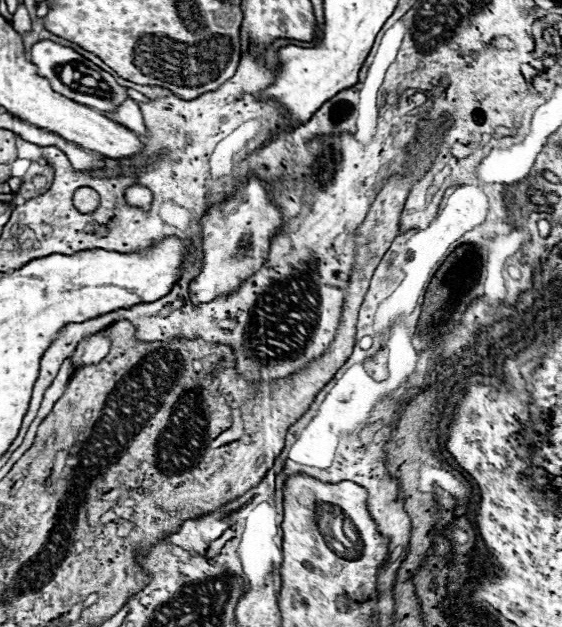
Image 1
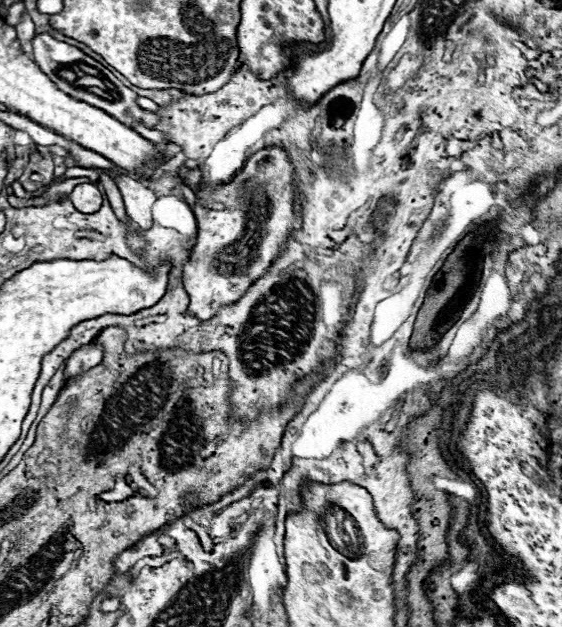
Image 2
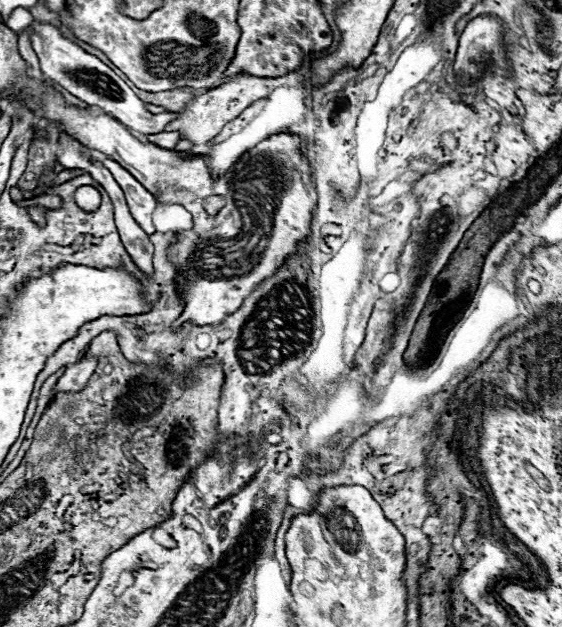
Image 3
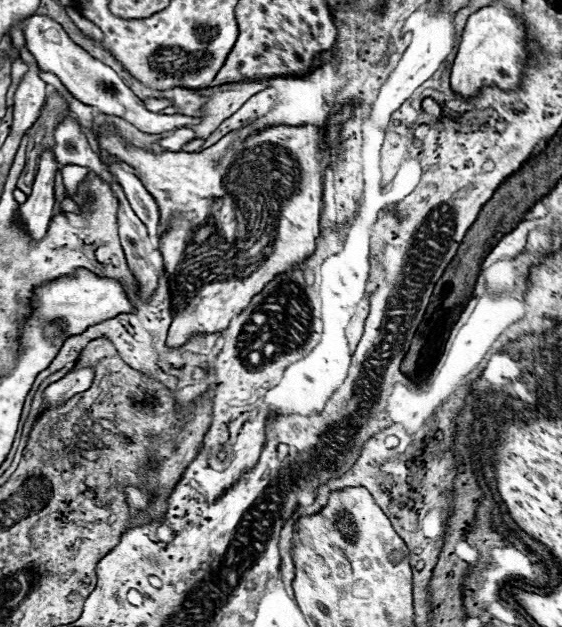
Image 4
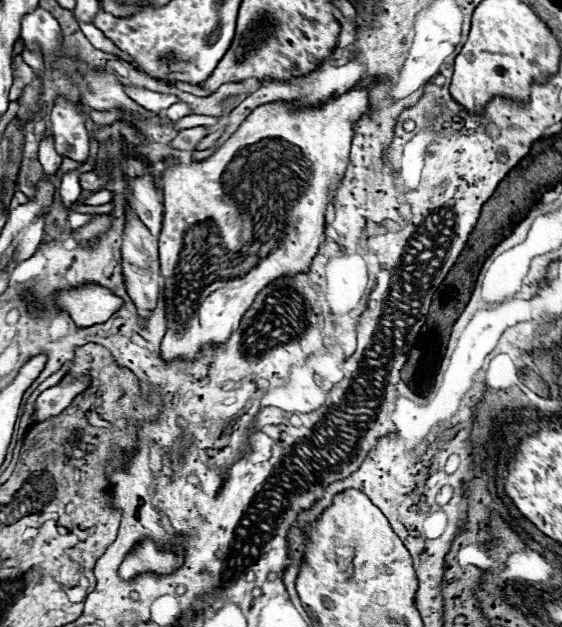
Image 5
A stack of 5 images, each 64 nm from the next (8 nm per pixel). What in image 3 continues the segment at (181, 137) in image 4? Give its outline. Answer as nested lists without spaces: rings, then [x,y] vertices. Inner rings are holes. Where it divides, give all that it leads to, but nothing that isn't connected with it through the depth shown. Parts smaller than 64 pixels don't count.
[[[158,132],[158,134],[140,134],[142,140],[150,140],[152,144],[158,144],[160,148],[168,148],[172,150],[176,146],[176,142],[180,140],[178,132]]]

